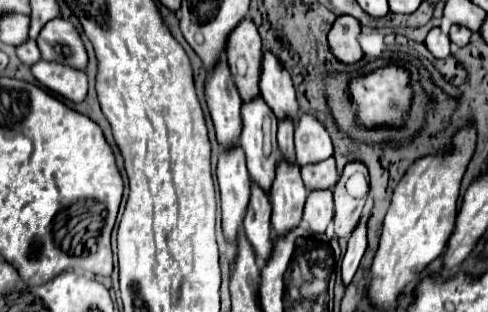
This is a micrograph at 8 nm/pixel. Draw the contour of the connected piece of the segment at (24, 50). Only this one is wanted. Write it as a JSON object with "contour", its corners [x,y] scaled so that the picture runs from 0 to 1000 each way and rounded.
{"contour":[[[57,122],[53,135],[45,135],[41,147],[33,147],[33,173],[37,173],[37,186],[41,186],[49,205],[57,205],[57,212],[66,212],[70,199],[82,192],[82,160],[78,160],[74,135],[61,128],[61,122]]]}

